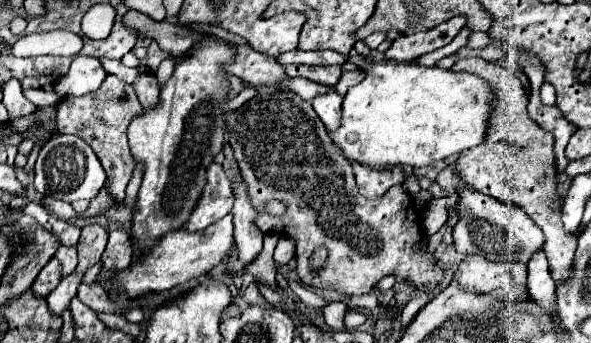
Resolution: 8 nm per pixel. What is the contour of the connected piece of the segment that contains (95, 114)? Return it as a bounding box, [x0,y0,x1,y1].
[58,75,142,201]

